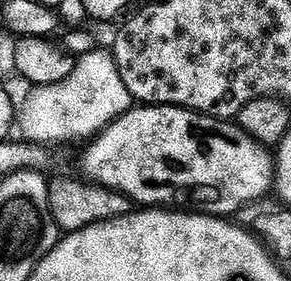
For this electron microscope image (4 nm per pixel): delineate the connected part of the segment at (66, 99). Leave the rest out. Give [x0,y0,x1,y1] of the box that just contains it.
[16,49,134,144]

